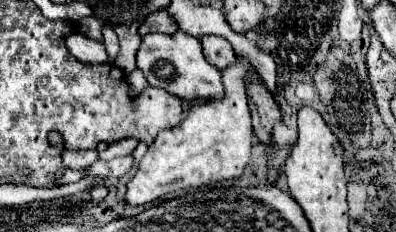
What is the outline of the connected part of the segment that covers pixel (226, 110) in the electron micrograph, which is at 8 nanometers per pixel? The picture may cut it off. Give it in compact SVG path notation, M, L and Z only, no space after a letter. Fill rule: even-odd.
M238 57L236 63L230 65L222 75L222 83L226 89L226 97L222 101L212 99L196 105L188 111L186 119L180 125L158 133L156 141L142 157L136 175L126 183L128 205L146 205L156 201L158 197L186 187L212 185L218 181L240 177L244 173L244 167L250 159L250 147L256 141L246 103L248 95L244 73L250 69L252 65L248 63L248 59Z

